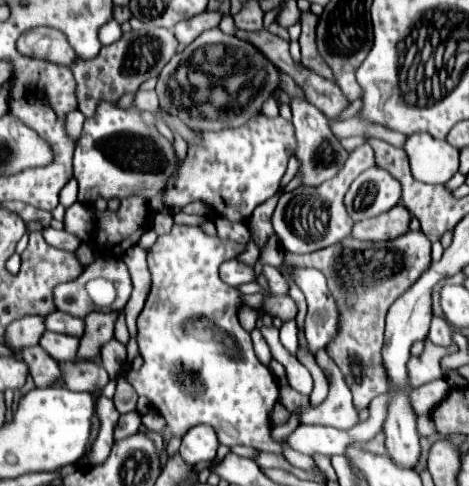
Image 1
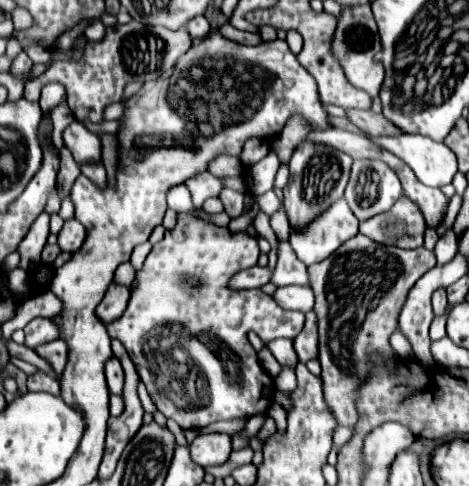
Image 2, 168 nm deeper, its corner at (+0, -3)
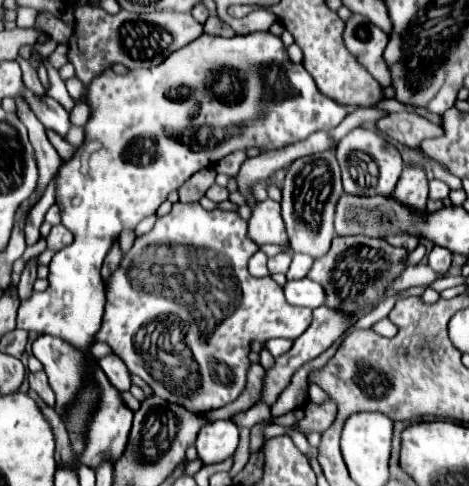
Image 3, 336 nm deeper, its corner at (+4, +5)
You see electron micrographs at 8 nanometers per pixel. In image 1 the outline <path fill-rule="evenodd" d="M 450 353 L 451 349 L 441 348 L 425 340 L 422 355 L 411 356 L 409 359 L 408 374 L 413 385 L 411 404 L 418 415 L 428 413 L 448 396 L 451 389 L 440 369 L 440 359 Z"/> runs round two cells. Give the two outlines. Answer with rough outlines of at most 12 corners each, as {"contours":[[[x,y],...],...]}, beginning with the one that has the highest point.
{"contours":[[[425,340],[420,356],[411,356],[408,374],[413,388],[445,378],[440,359],[451,349]],[[445,378],[426,382],[411,392],[418,415],[428,413],[448,396]]]}

